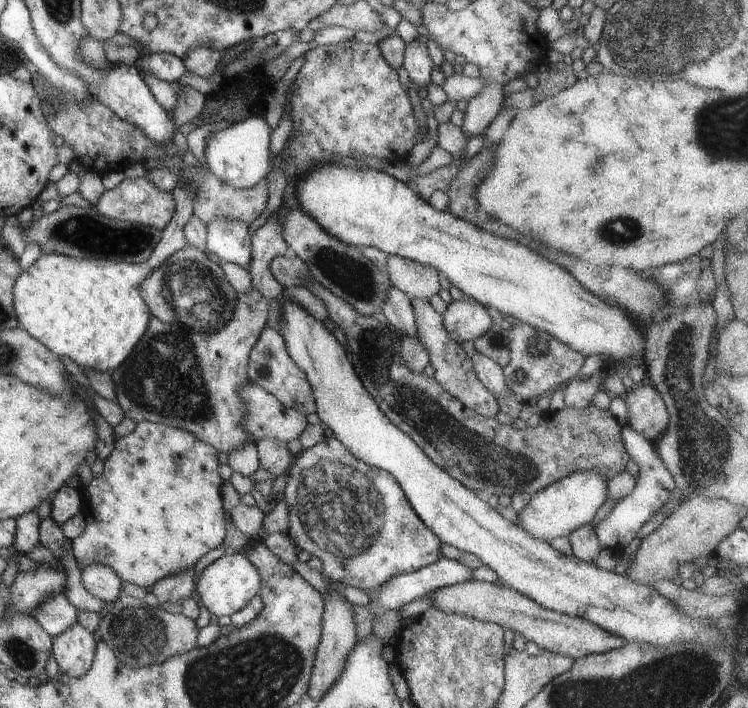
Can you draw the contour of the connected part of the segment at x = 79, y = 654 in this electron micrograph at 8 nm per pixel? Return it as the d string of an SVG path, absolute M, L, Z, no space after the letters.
M79 623L52 637L54 658L66 676L82 676L92 666L97 642L92 632Z

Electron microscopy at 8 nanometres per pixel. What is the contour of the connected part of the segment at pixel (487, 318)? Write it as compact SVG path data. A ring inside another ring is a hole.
M454 300L443 314L444 328L452 340L464 341L480 338L492 326L492 313L478 301Z

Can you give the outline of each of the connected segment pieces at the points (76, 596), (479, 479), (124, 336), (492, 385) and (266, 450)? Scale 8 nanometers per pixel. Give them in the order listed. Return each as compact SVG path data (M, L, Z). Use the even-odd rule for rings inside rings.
M59 552L59 560L61 564L68 564L66 567L66 591L64 594L68 600L80 612L98 612L103 613L107 609L107 604L102 602L100 598L96 598L94 594L90 594L81 581L81 568L72 552Z
M302 280L302 284L324 302L329 318L344 331L346 344L348 344L346 350L358 378L390 422L393 422L402 432L406 432L430 460L460 484L475 491L481 499L486 501L491 496L502 495L513 497L518 492L528 492L533 495L549 484L586 468L600 470L600 474L609 481L620 472L624 472L628 462L633 460L622 440L622 426L609 410L602 410L592 403L582 409L564 407L562 410L543 415L536 428L526 427L522 430L499 423L496 418L486 418L466 408L458 398L454 398L444 390L434 376L427 376L423 372L412 372L401 358L400 334L388 324L378 321L374 315L360 314L355 306L350 306L342 298L334 296L318 281Z
M180 180L172 194L176 202L175 212L148 260L126 264L44 252L32 266L21 271L13 290L14 312L20 327L55 355L64 356L81 368L94 368L98 372L111 372L118 368L144 336L152 318L150 309L140 296L140 282L144 282L154 268L166 262L168 256L188 245L184 226L193 218L198 190L190 180Z
M476 351L470 354L474 370L480 379L480 382L496 397L507 397L508 394L513 394L512 390L508 388L508 382L503 373L503 367L496 364L495 360L480 354Z
M262 438L255 441L259 461L264 470L268 470L275 478L288 473L294 457L290 454L288 443L274 438Z

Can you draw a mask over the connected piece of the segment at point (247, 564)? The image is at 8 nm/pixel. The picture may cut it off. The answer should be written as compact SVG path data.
M239 552L232 555L224 555L208 565L196 585L200 599L205 608L218 617L232 616L238 610L242 610L254 596L260 594L262 578L256 570L256 566Z

